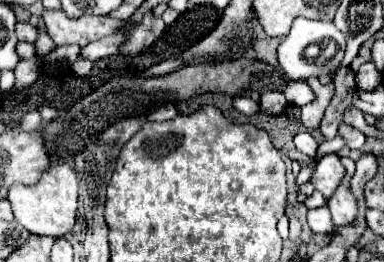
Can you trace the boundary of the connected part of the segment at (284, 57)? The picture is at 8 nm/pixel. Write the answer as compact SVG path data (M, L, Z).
M297 18L293 22L293 28L289 36L279 44L279 66L291 80L307 80L311 76L319 78L323 74L333 74L341 58L345 54L345 36L335 28L333 22L321 22L321 20L309 20L309 18Z

